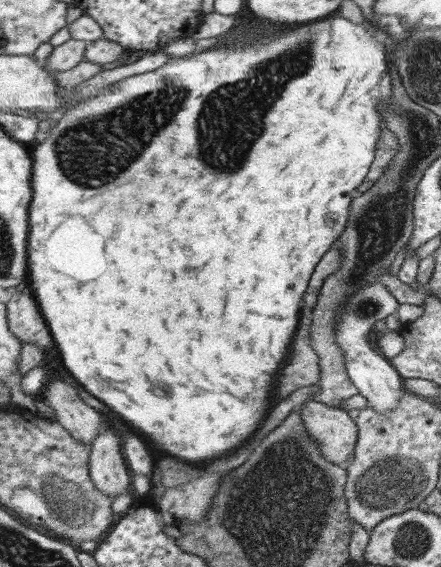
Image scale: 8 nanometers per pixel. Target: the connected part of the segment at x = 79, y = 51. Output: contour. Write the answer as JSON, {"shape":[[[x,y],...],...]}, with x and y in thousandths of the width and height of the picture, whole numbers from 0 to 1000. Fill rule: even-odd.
{"shape":[[[156,69],[138,79],[122,83],[122,90],[107,102],[102,118],[118,129],[136,125],[150,131],[152,123],[166,123],[195,102],[195,85],[202,74],[193,71]]]}

